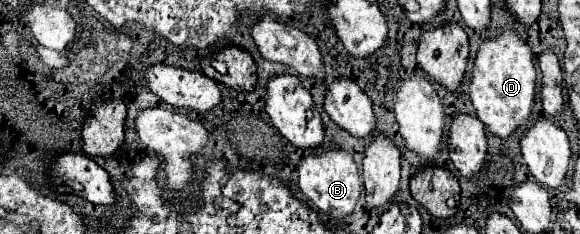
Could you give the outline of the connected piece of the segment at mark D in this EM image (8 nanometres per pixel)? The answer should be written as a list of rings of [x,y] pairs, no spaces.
[[[510,27],[498,31],[480,45],[470,79],[470,97],[476,117],[490,133],[508,141],[516,129],[530,123],[536,101],[536,77],[532,49]]]

